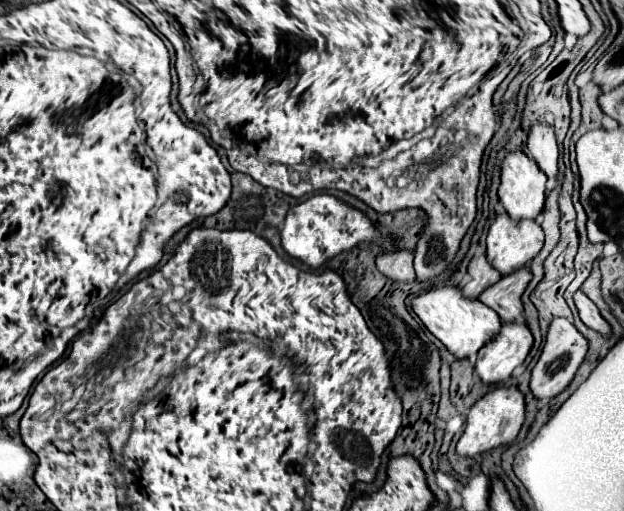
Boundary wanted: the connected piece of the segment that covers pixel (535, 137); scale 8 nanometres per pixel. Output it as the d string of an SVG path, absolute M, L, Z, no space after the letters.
M542 122L532 124L526 138L526 150L538 162L540 170L548 176L550 184L554 184L558 176L558 144L554 128Z

